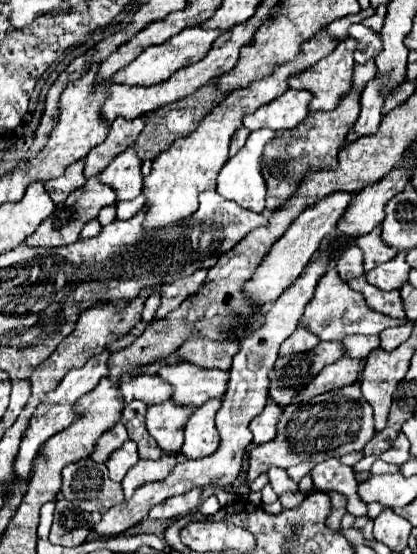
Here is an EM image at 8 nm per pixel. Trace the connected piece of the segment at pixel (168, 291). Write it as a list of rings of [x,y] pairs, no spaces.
[[[200,268],[200,270],[196,270],[194,274],[190,274],[190,276],[186,276],[186,278],[180,278],[180,280],[174,280],[174,282],[170,282],[170,284],[164,284],[164,286],[162,286],[162,292],[160,292],[160,294],[162,294],[162,304],[160,304],[160,308],[156,310],[152,322],[162,320],[162,318],[168,316],[172,310],[176,310],[176,308],[182,304],[182,300],[186,300],[186,296],[198,292],[200,286],[202,286],[204,280],[206,280],[206,274],[208,274],[208,270],[206,270],[206,268]]]

